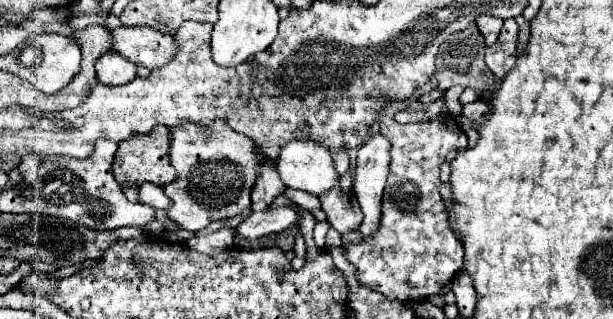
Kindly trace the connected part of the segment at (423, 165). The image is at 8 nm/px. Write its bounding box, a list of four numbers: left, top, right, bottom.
[343,116,467,300]

